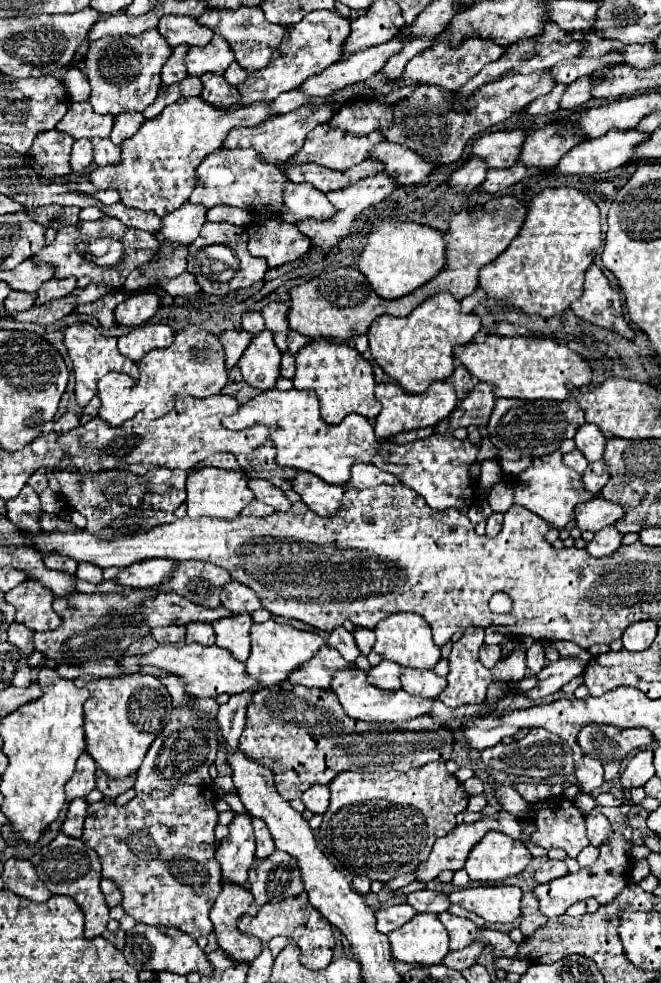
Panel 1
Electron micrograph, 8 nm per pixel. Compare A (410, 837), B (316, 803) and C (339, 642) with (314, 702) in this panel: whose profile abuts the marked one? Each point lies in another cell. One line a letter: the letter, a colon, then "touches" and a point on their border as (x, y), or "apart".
A: touches (386, 771)
B: touches (311, 785)
C: apart

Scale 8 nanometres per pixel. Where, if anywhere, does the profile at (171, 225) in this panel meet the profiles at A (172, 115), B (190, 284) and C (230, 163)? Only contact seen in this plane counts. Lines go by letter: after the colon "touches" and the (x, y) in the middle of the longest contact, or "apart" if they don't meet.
A: touches (175, 209)
B: apart
C: touches (199, 204)

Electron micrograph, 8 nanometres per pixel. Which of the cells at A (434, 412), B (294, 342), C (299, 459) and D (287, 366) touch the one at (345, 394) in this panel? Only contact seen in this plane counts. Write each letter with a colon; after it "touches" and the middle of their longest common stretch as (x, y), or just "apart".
A: touches (378, 401)
B: touches (302, 347)
C: touches (320, 408)
D: touches (295, 367)

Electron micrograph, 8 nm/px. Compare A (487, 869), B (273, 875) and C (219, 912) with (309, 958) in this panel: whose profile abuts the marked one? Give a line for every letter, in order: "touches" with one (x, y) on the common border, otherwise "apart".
A: apart
B: touches (282, 898)
C: touches (248, 932)

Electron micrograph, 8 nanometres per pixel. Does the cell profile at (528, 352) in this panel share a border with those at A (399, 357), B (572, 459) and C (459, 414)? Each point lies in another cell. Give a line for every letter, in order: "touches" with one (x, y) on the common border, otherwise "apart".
A: touches (461, 344)
B: apart
C: touches (492, 386)

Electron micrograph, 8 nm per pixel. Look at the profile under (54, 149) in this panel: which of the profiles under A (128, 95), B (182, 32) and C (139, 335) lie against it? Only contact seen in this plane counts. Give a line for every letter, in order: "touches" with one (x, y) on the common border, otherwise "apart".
A: apart
B: apart
C: apart

